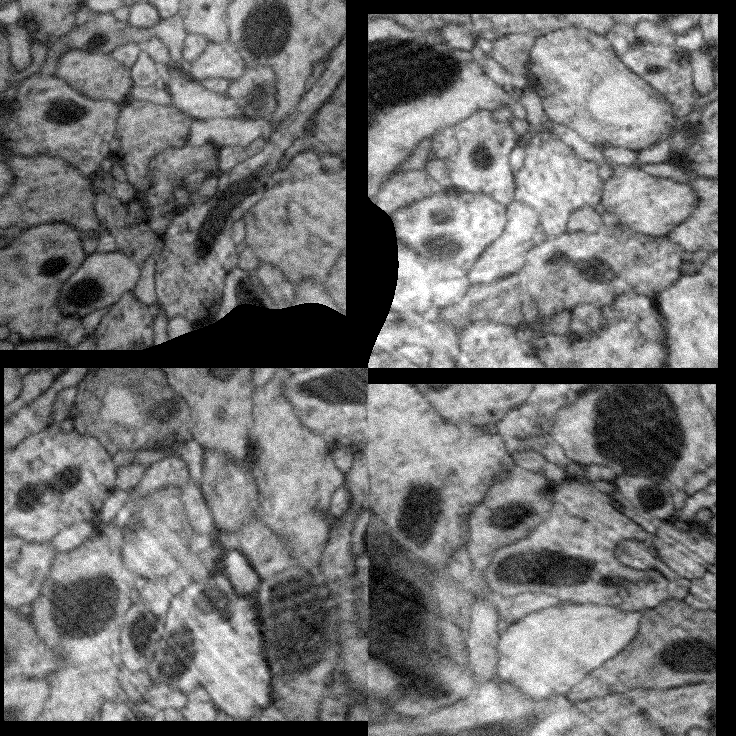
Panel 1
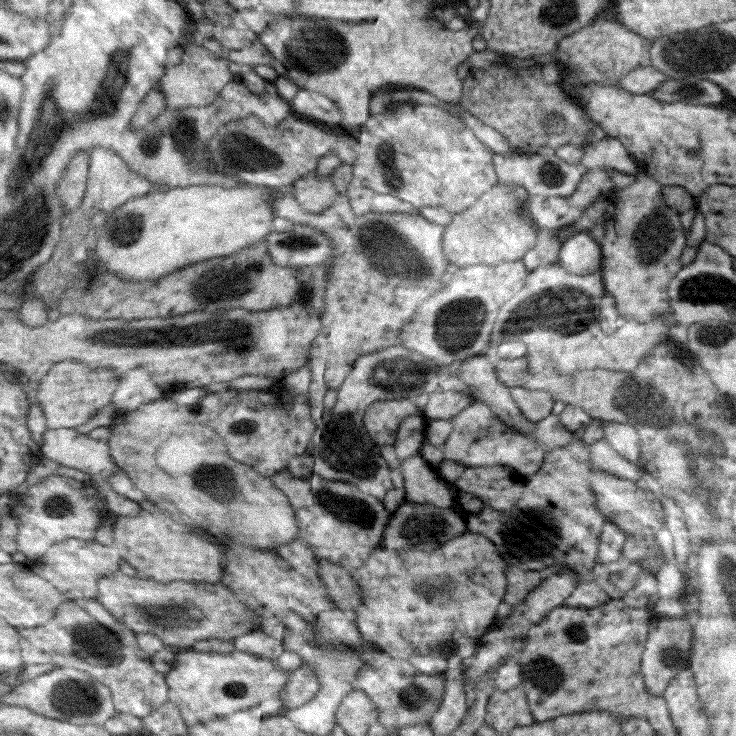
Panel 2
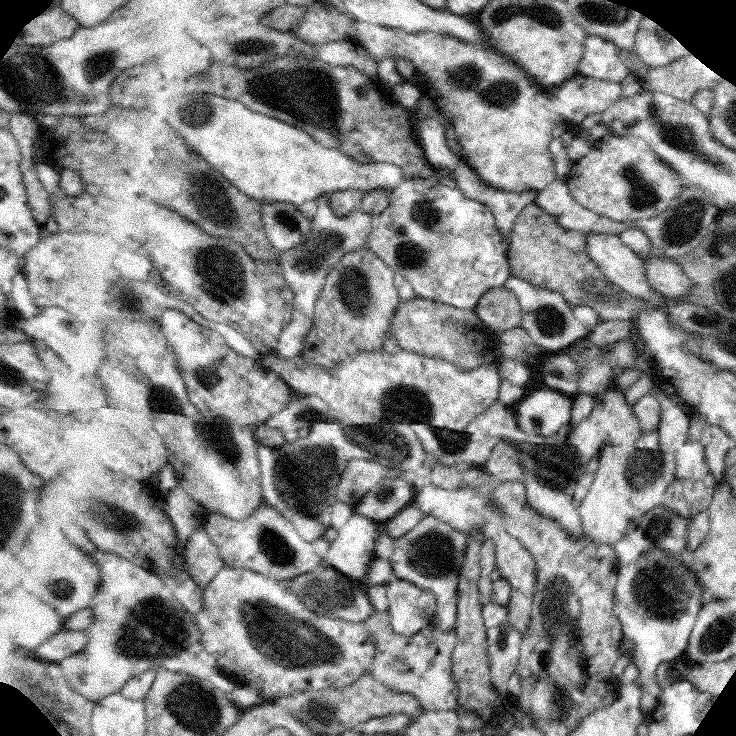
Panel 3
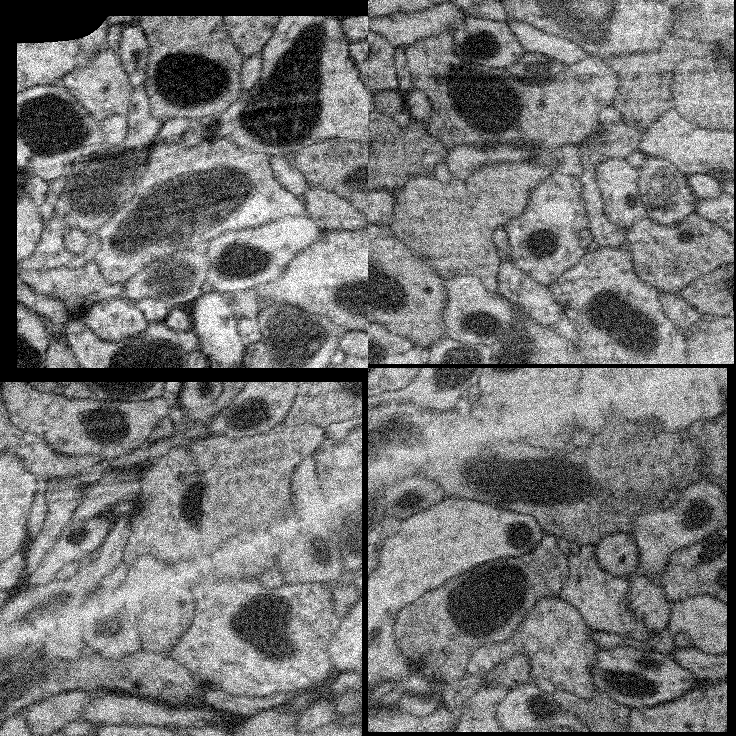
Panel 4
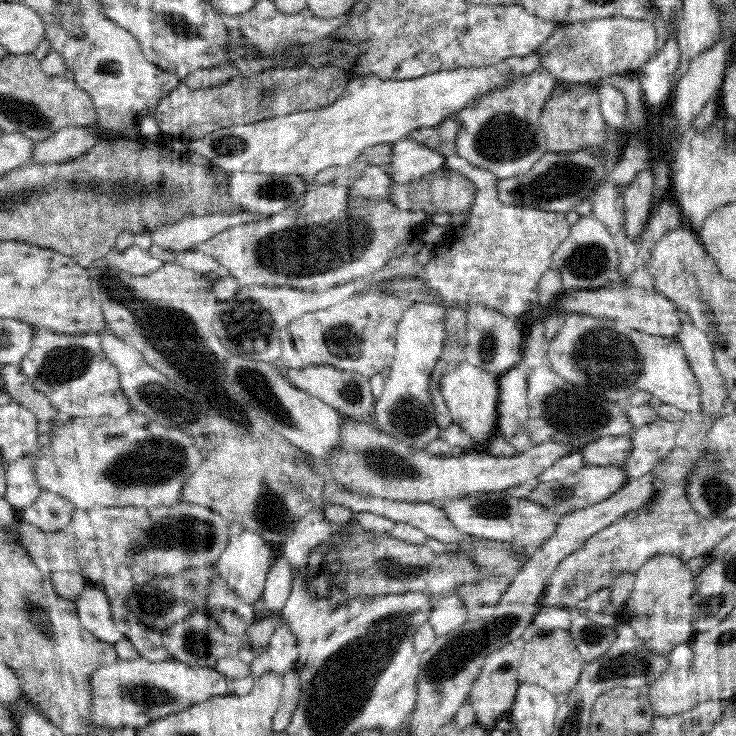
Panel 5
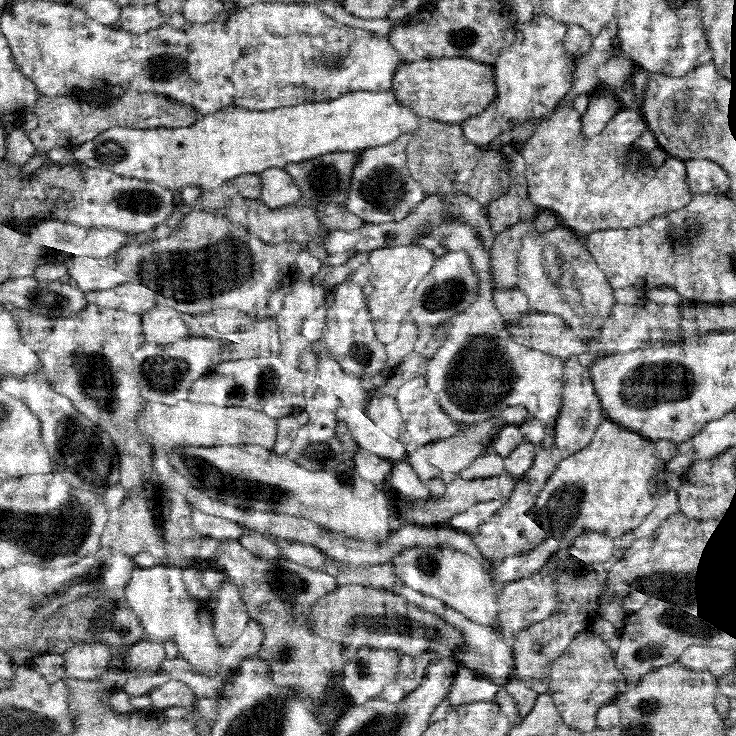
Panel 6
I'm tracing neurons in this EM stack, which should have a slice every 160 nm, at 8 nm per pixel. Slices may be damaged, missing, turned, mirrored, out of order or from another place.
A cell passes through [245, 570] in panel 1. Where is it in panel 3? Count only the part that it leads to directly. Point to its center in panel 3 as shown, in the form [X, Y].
[545, 411]

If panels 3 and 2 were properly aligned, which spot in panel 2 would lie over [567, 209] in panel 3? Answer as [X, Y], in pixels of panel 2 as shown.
[500, 70]

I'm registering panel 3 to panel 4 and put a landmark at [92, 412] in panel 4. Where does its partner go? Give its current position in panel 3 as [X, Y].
[491, 539]

